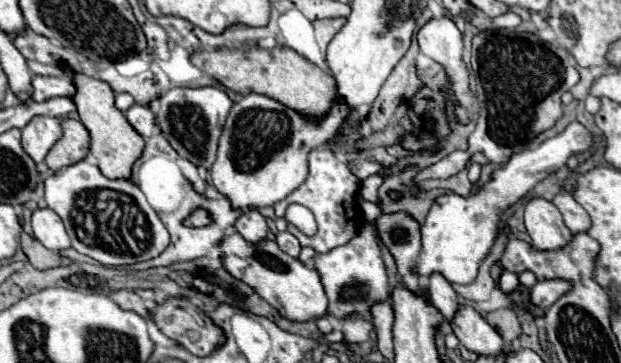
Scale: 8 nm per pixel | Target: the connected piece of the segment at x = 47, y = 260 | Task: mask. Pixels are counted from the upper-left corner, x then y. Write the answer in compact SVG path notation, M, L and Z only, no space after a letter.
M22 234L22 250L28 256L30 264L38 270L50 270L50 268L58 268L58 266L68 266L72 264L70 258L62 258L58 252L44 248L38 240L34 240L28 234Z

